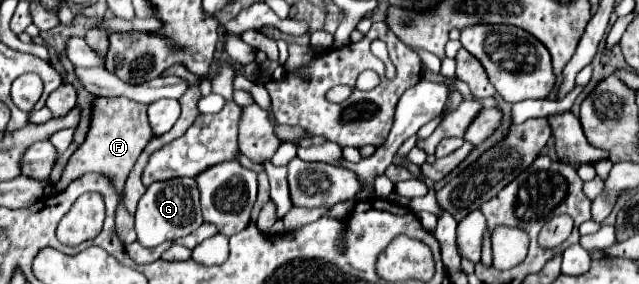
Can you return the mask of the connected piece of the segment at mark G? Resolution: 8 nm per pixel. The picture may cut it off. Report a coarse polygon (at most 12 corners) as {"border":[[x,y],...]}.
{"border":[[195,179],[153,183],[135,213],[143,247],[203,223]]}

